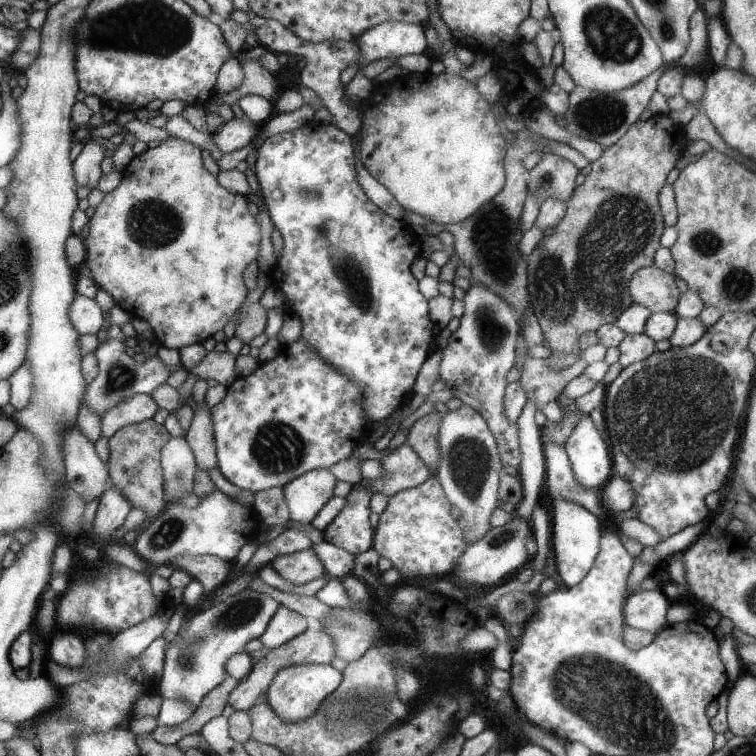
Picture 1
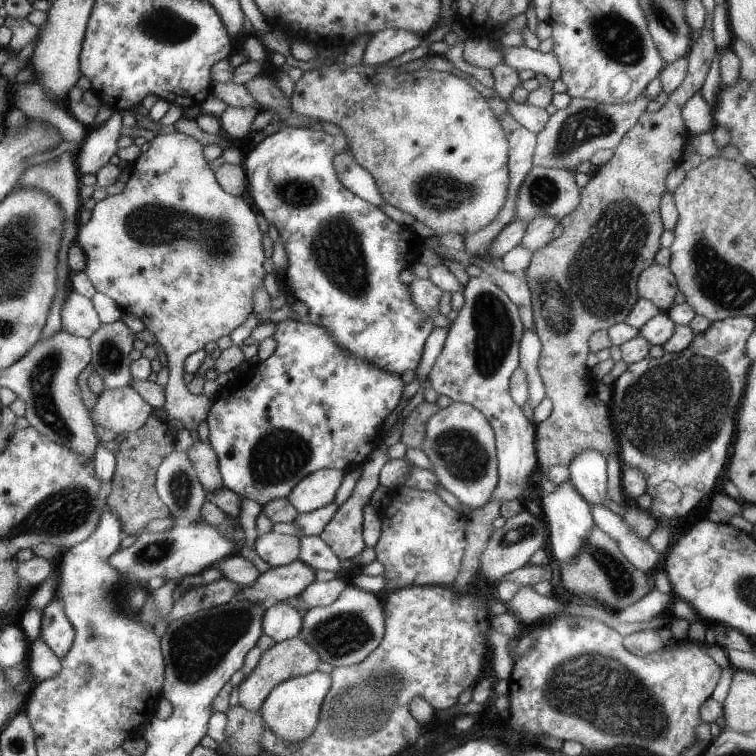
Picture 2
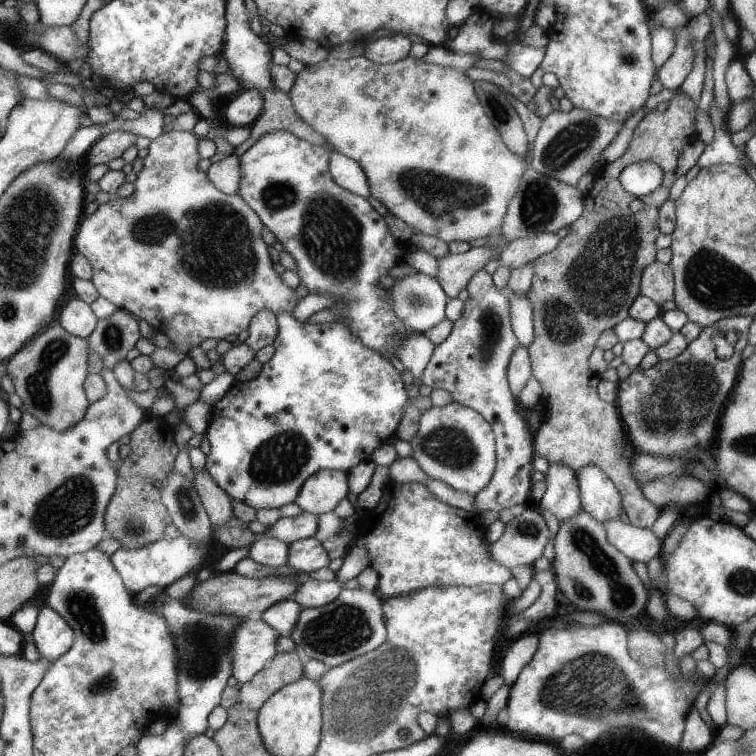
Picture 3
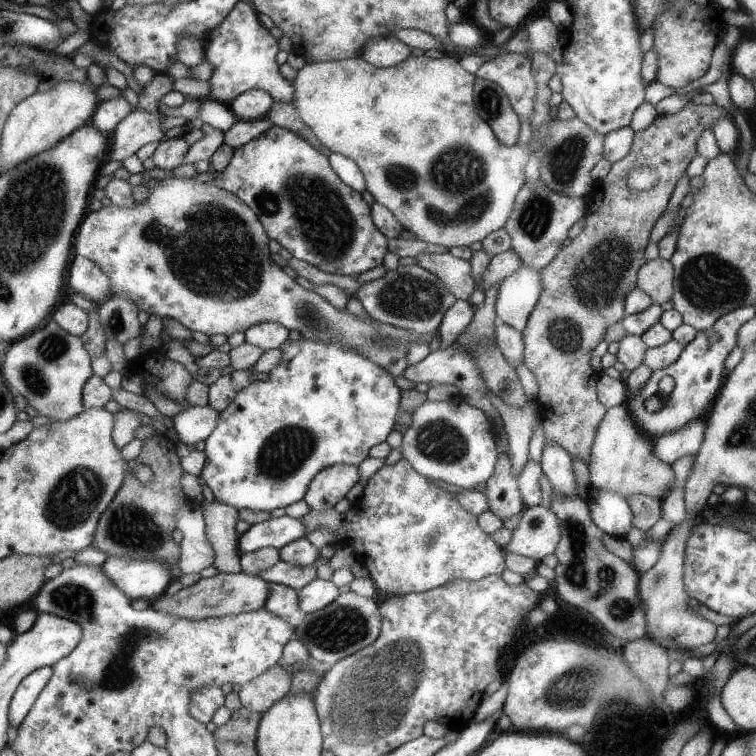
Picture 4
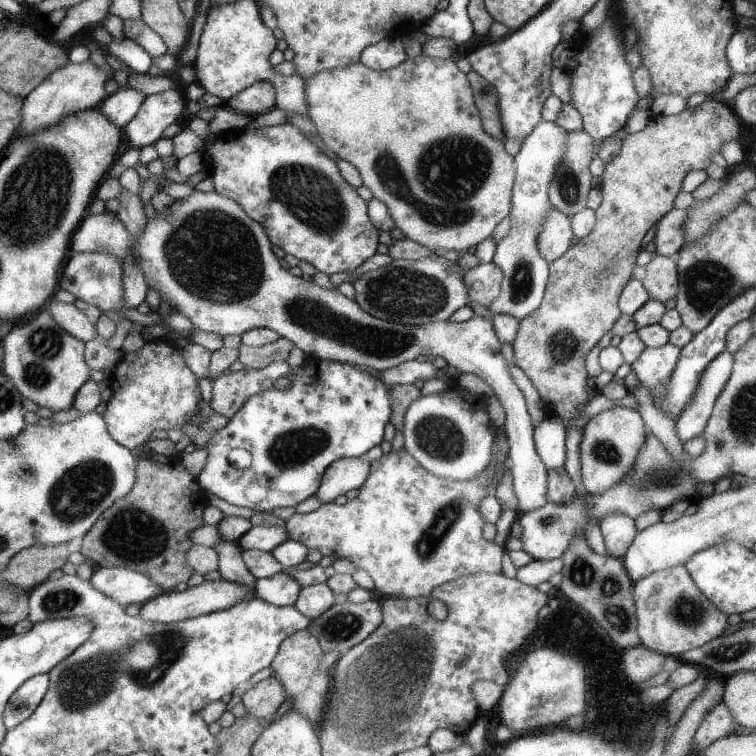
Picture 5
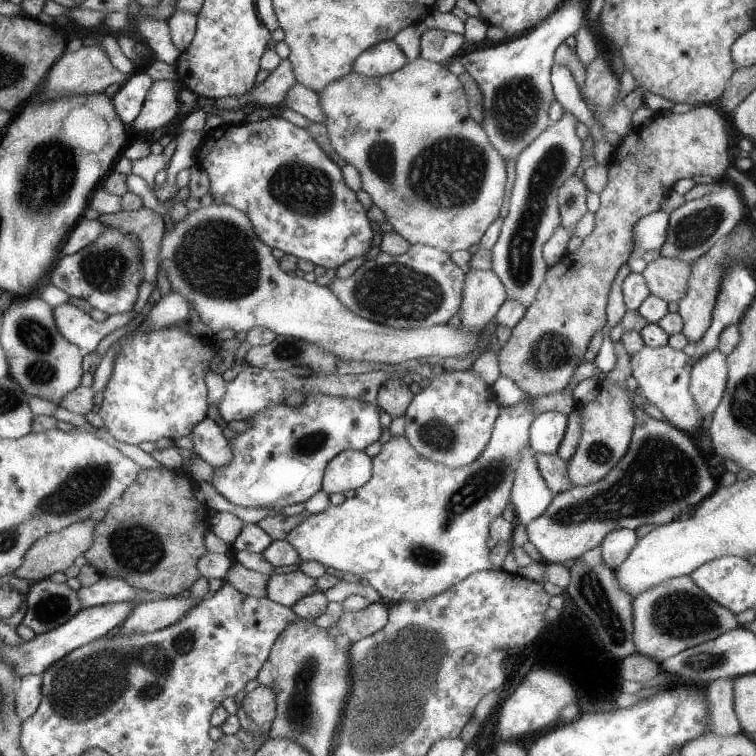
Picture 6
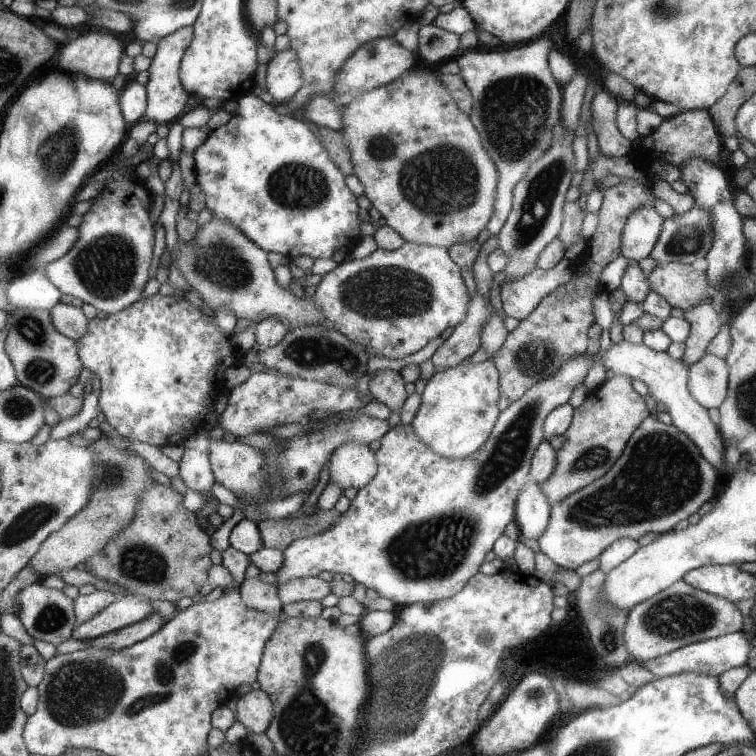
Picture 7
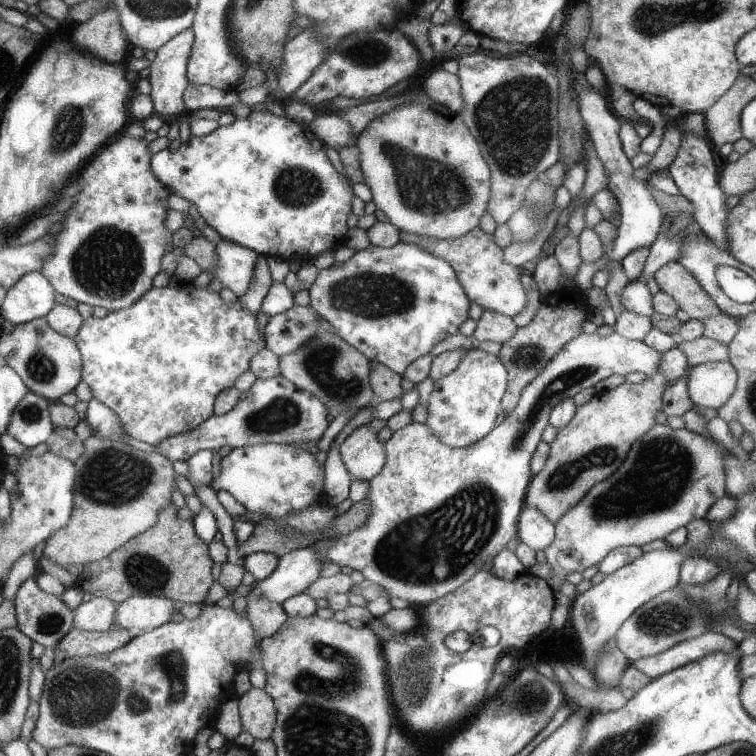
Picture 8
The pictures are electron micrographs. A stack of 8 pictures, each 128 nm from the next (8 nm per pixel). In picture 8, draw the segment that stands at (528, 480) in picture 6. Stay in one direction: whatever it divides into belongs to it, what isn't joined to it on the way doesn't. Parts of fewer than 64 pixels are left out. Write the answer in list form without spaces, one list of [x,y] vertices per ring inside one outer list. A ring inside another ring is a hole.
[[[523,506],[518,518],[518,530],[515,536],[529,548],[544,550],[554,537],[554,524],[548,521],[536,508]]]

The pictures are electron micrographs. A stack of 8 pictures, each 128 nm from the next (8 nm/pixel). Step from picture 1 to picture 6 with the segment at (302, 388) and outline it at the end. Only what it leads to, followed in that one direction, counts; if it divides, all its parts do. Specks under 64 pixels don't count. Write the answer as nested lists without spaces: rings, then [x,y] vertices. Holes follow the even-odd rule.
[[[323,393],[305,395],[300,406],[270,404],[251,418],[252,426],[242,434],[229,439],[234,454],[229,465],[213,469],[211,485],[235,506],[268,507],[280,509],[297,502],[306,501],[322,486],[327,462],[341,451],[363,451],[366,446],[381,436],[379,406],[360,400],[330,397]]]

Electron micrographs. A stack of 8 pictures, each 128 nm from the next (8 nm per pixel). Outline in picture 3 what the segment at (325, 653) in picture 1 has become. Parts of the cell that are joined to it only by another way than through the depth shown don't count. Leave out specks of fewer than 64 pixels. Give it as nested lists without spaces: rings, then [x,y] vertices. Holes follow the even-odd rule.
[[[295,651],[275,653],[274,658],[263,667],[253,679],[243,683],[238,690],[238,700],[252,711],[258,711],[262,704],[282,686],[301,679],[303,665]]]

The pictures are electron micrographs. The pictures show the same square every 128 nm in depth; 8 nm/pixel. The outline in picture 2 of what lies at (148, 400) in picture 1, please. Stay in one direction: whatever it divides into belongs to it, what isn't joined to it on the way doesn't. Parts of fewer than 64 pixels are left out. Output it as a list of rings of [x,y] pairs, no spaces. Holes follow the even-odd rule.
[[[122,386],[101,392],[91,408],[90,418],[105,430],[126,433],[142,427],[151,411],[151,405],[135,389]]]

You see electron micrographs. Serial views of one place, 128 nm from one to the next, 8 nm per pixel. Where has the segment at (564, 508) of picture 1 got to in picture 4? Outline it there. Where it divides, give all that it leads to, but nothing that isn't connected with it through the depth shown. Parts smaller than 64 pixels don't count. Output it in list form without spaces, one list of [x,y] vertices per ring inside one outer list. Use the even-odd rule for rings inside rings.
[[[544,442],[541,458],[539,458],[540,468],[543,475],[551,484],[552,494],[567,496],[567,498],[577,498],[575,494],[575,474],[572,460],[555,442]]]

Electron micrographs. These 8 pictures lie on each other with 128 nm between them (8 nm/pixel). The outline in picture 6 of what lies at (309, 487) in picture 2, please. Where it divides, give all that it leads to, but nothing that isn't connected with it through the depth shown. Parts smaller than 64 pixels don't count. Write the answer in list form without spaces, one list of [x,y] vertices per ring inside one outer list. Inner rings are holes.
[[[341,451],[327,462],[320,489],[331,494],[362,487],[372,475],[371,461],[363,451]]]

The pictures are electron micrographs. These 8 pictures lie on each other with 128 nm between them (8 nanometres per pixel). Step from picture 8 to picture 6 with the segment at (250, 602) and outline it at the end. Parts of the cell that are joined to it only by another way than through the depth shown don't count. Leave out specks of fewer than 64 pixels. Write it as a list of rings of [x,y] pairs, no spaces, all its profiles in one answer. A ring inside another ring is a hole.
[[[232,560],[230,567],[226,570],[223,581],[227,581],[245,596],[260,599],[265,597],[265,585],[268,578],[268,576],[250,571],[241,566],[237,561]]]

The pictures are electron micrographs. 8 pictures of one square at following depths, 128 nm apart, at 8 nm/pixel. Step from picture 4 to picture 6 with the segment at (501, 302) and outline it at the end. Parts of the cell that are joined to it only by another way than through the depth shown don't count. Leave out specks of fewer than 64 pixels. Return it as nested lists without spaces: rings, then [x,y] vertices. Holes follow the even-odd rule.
[[[563,109],[561,118],[543,129],[531,144],[528,144],[515,160],[515,180],[509,196],[507,215],[502,220],[497,240],[491,249],[491,270],[499,277],[506,290],[506,299],[515,299],[523,306],[529,306],[534,299],[536,290],[543,282],[548,264],[542,257],[542,246],[555,227],[560,225],[558,202],[556,201],[557,189],[571,175],[581,162],[582,140],[576,135],[578,120],[568,111]]]

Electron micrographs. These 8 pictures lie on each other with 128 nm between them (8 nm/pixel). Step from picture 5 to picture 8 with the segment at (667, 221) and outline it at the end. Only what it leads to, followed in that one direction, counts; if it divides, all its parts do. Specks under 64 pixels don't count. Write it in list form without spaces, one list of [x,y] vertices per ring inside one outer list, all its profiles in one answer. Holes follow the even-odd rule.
[[[575,82],[574,93],[576,94],[576,105],[586,130],[586,138],[592,142],[595,154],[604,166],[608,178],[606,188],[615,193],[615,198],[619,203],[619,212],[622,215],[622,223],[618,224],[616,228],[616,237],[609,252],[604,252],[602,257],[594,263],[580,262],[574,281],[579,292],[587,292],[587,288],[592,286],[591,277],[597,270],[601,270],[607,261],[620,261],[631,249],[651,246],[658,235],[664,214],[651,197],[649,189],[645,187],[645,182],[637,180],[633,175],[634,168],[624,155],[618,139],[618,128],[621,120],[617,118],[615,113],[611,114],[607,110],[605,100],[595,89],[585,88],[580,83]]]

